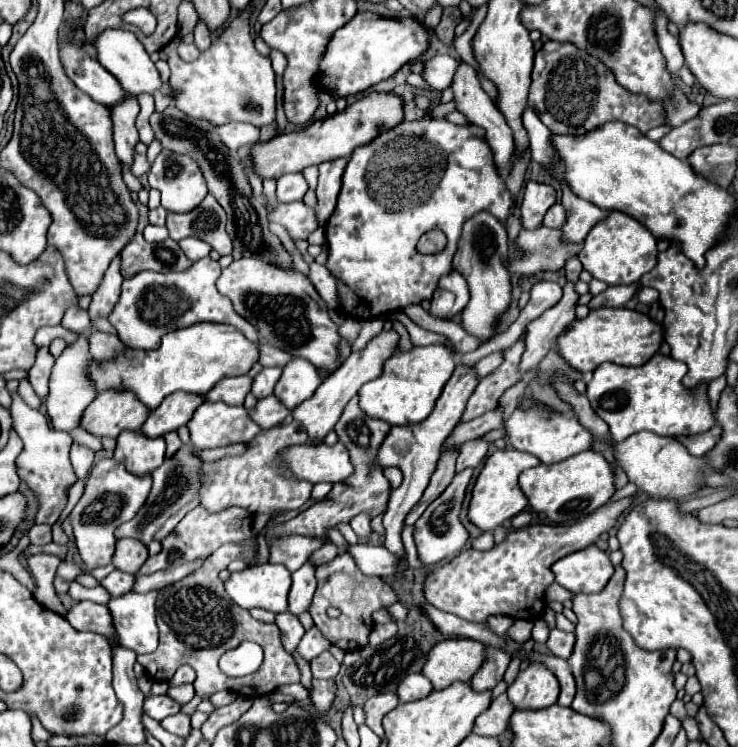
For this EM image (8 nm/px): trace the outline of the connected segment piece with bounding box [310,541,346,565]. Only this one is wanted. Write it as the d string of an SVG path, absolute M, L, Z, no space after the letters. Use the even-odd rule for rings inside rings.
M324 543L324 547L320 547L312 557L310 557L310 563L314 563L314 565L322 565L322 563L328 563L328 561L332 561L336 555L340 555L342 551L346 551L346 549L340 549L340 547L336 547L334 543Z

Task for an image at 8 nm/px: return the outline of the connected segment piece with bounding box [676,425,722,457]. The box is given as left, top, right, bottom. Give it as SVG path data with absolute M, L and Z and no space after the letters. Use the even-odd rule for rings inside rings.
M716 425L716 427L712 427L710 431L702 433L702 435L680 435L676 439L690 451L690 455L702 457L704 453L708 453L714 447L714 443L718 441L720 433L722 433L722 429Z

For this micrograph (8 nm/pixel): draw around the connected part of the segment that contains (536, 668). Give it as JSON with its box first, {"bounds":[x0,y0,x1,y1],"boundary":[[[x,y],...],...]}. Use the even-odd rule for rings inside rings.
{"bounds":[506,663,560,709],"boundary":[[[530,663],[506,691],[516,709],[544,709],[558,701],[560,683],[544,663]]]}

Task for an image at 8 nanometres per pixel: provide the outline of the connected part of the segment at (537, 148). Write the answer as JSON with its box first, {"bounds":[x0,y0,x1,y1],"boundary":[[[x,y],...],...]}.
{"bounds":[522,107,558,167],"boundary":[[[526,107],[526,111],[522,113],[522,125],[528,131],[530,137],[530,149],[532,149],[532,159],[536,163],[554,167],[554,163],[558,163],[558,151],[554,151],[554,147],[550,147],[550,129],[538,119],[538,115],[534,113],[534,109]]]}

